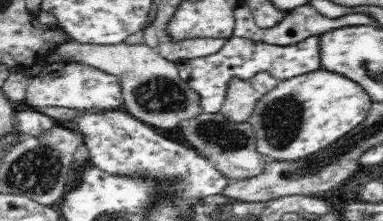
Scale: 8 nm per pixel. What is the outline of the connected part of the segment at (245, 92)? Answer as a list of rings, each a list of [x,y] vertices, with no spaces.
[[[235,78],[228,83],[226,99],[219,112],[230,121],[248,122],[258,100],[259,96],[249,81]]]

